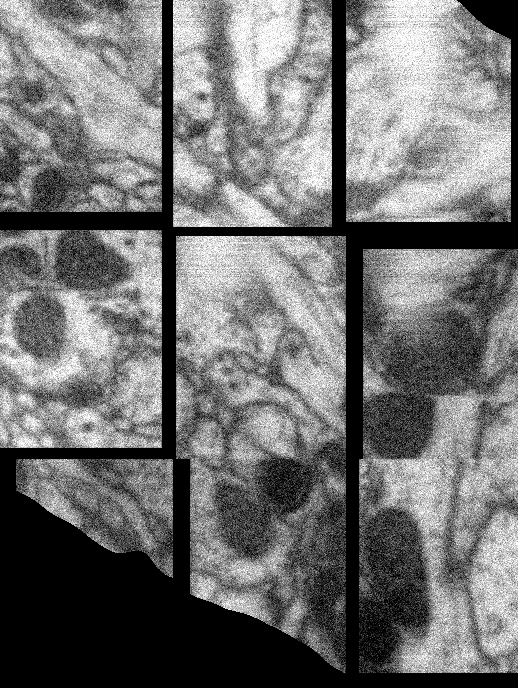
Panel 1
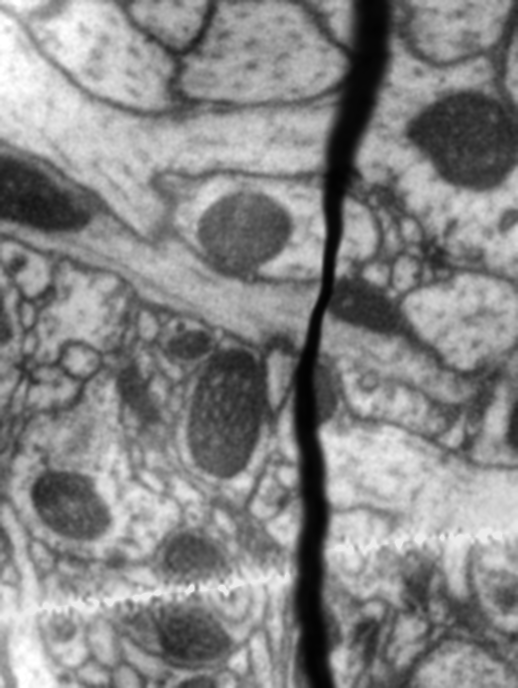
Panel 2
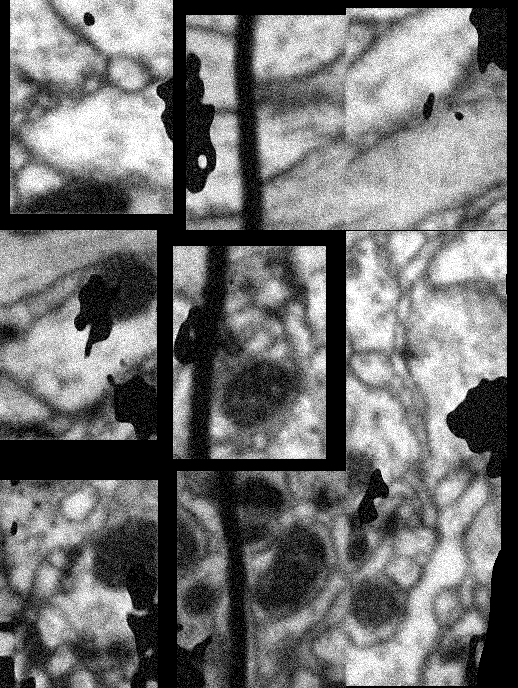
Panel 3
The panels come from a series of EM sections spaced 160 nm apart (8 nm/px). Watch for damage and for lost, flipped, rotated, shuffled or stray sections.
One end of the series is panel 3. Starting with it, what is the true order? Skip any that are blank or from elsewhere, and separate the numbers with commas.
3, 2, 1

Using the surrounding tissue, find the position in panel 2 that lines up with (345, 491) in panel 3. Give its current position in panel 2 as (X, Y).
(93, 549)

